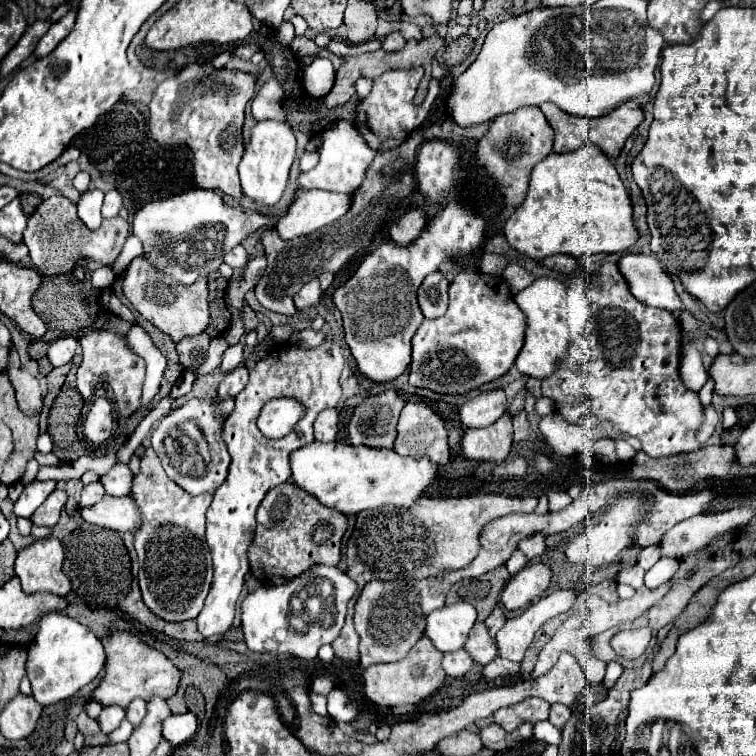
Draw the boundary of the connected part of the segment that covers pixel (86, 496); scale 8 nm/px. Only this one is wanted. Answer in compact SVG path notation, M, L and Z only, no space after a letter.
M92 482L92 484L84 486L82 498L80 498L80 508L94 506L102 496L104 496L104 486L102 486L102 482Z

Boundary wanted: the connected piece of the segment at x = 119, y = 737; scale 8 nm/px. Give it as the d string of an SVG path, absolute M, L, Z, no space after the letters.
M124 720L124 722L114 730L114 732L110 732L110 736L108 736L108 740L110 740L110 742L106 742L106 744L116 744L116 742L120 744L120 742L126 742L126 740L130 738L132 730L134 730L134 728L132 728L132 724L128 724L128 722Z

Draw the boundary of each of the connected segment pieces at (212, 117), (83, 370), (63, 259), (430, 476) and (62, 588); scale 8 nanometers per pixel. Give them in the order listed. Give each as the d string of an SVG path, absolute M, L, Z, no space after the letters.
M190 64L176 76L164 80L150 108L150 134L156 142L184 142L192 150L194 180L200 188L242 194L238 182L238 162L244 156L242 124L246 104L254 98L260 74L214 68L210 64Z
M88 332L80 338L82 346L82 364L76 372L76 388L80 390L84 400L92 400L96 394L106 392L102 396L108 396L112 404L116 406L120 416L130 416L138 410L138 400L142 394L142 382L146 374L146 362L138 354L134 354L126 340L114 332Z
M52 196L44 200L36 212L30 216L28 226L24 230L24 244L30 250L30 258L34 262L34 268L42 276L54 276L64 274L74 268L74 264L80 258L92 258L96 262L102 262L104 266L114 264L114 260L120 256L124 240L128 238L128 222L120 216L104 220L98 230L90 230L76 214L76 204L66 196Z
M312 442L308 446L298 448L292 452L292 480L302 490L314 494L324 506L332 506L344 514L358 514L368 508L380 508L380 506L414 506L420 496L434 484L438 478L440 466L434 464L430 458L410 458L400 456L394 448L368 448L368 446L352 446L352 444L340 444L340 442Z
M44 538L18 552L14 572L26 594L50 592L66 596L70 592L70 580L62 572L62 562L64 548L60 540Z

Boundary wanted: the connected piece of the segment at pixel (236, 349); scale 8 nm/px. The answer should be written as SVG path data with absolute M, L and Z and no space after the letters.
M240 343L229 346L222 356L222 362L220 362L220 370L234 370L240 366L243 362L243 347Z

